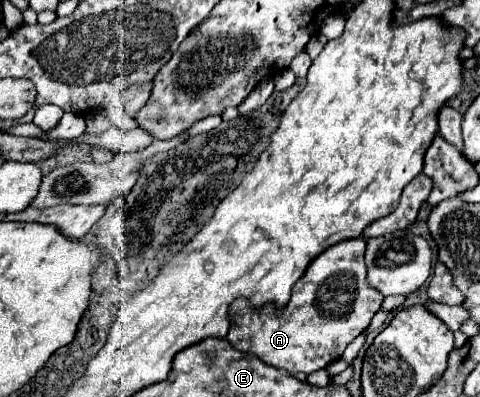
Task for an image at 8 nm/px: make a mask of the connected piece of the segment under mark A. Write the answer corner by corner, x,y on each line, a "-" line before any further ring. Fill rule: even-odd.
363,238
339,242
327,248
297,282
291,300
283,310
267,306
255,312
245,300
237,300
231,306
233,324
227,334
231,346
239,348
239,352
255,354
265,364
283,368
291,376
299,372
311,374
339,360
345,346
369,326
383,302
383,294
367,284
363,252

